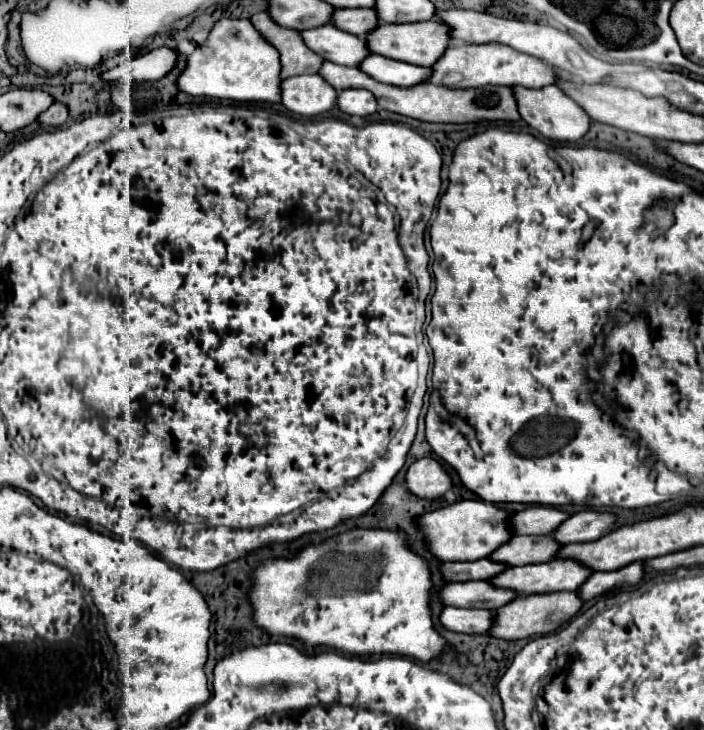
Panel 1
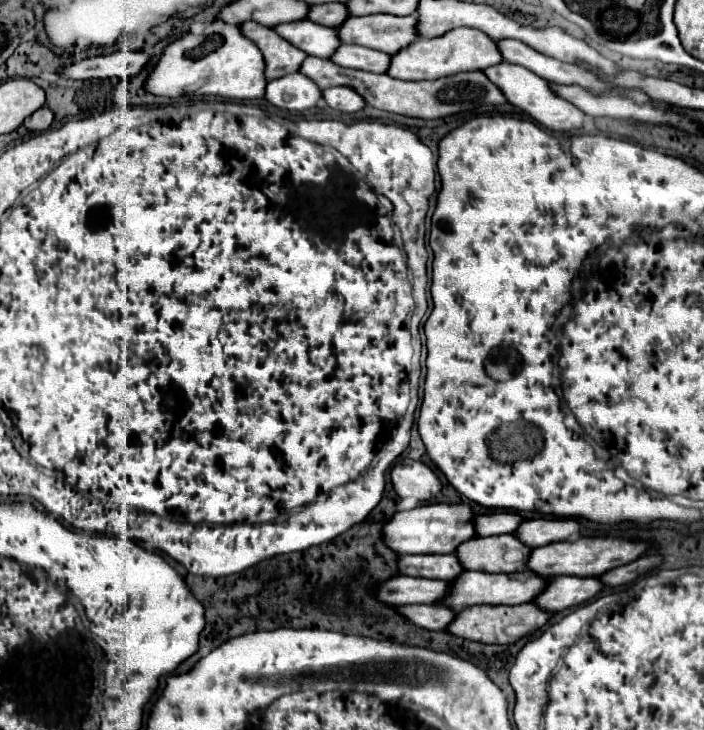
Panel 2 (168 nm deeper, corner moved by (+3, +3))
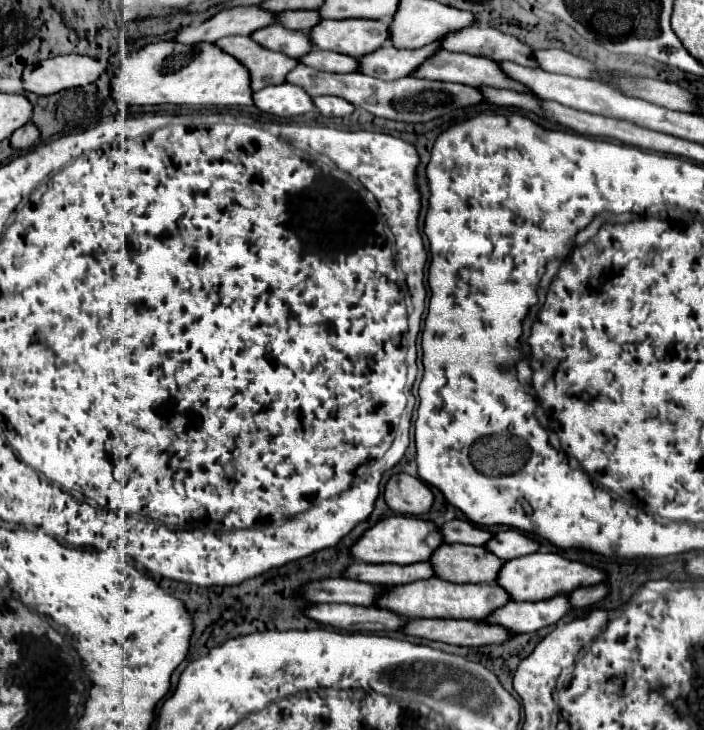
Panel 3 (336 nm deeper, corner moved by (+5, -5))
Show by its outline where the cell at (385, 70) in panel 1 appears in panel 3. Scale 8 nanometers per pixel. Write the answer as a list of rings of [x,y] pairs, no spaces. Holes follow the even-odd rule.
[[[314,48],[310,54],[300,58],[300,62],[316,68],[320,72],[336,72],[336,74],[358,72],[358,60],[356,58],[346,56],[346,54],[338,54],[338,52],[318,50],[318,48]]]

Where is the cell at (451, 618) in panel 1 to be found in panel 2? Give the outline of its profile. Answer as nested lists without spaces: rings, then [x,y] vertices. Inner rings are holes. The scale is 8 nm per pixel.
[[[408,604],[396,606],[396,612],[402,614],[414,626],[422,626],[426,630],[444,630],[454,618],[452,608],[442,604]]]

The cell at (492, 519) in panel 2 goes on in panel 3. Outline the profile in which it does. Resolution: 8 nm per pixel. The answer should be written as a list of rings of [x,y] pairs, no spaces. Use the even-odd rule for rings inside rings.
[[[450,520],[446,524],[442,524],[442,534],[444,534],[444,542],[448,544],[472,544],[472,546],[486,546],[486,542],[494,536],[488,530],[482,530],[478,526],[474,526],[468,520]]]

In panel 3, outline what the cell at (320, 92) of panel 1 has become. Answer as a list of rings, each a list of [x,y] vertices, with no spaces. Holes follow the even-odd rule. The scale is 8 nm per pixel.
[[[288,82],[280,84],[278,88],[266,86],[264,90],[254,92],[254,104],[262,112],[285,120],[304,114],[314,106],[312,98],[300,86]]]

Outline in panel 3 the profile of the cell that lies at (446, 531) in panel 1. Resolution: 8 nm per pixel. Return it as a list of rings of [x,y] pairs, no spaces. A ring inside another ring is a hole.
[[[388,516],[372,526],[350,550],[354,560],[370,562],[370,564],[414,564],[422,560],[430,560],[436,548],[444,544],[444,536],[440,534],[440,526],[432,520],[422,520],[414,516]]]

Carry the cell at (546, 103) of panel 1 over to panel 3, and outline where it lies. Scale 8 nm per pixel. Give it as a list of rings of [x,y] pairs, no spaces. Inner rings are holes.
[[[448,50],[436,52],[428,58],[412,76],[428,78],[428,80],[444,80],[444,82],[460,82],[472,88],[480,86],[500,86],[504,90],[524,90],[524,94],[532,94],[520,82],[512,82],[504,78],[500,64],[490,58],[470,56],[470,54],[454,54]]]

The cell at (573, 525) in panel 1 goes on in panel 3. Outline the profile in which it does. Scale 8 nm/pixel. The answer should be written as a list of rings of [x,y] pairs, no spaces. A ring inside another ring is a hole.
[[[504,530],[504,532],[498,532],[486,544],[486,548],[490,548],[496,556],[504,560],[514,560],[526,554],[534,554],[540,548],[540,544],[518,530]]]

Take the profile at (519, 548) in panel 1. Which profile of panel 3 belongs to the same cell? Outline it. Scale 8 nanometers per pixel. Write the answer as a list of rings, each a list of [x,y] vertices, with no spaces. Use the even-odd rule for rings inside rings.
[[[442,544],[430,558],[438,578],[456,582],[450,578],[464,578],[474,582],[494,582],[494,580],[476,580],[498,576],[504,562],[496,558],[486,546],[464,546],[464,544]]]

